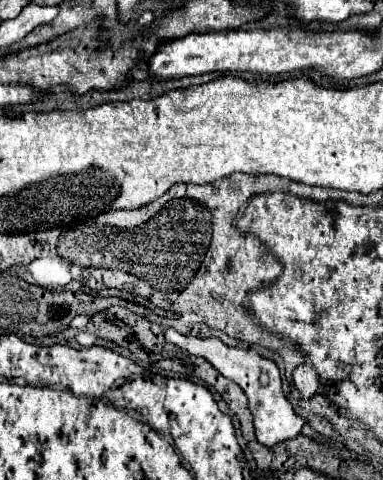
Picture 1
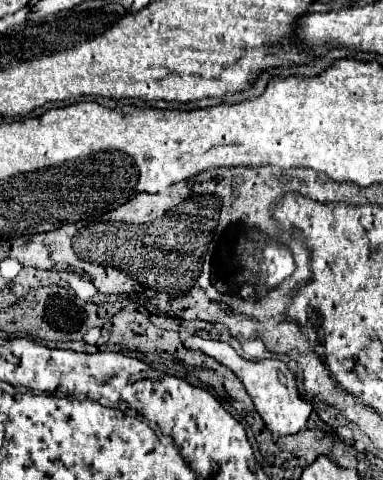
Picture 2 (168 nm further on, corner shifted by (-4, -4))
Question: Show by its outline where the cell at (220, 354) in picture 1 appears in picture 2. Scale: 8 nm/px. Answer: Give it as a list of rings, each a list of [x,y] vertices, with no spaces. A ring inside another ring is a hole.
[[[192,335],[184,339],[184,347],[192,349],[192,351],[200,351],[200,353],[216,359],[218,363],[222,363],[222,365],[226,365],[228,369],[234,371],[234,375],[242,381],[242,385],[246,387],[248,395],[252,397],[254,407],[260,413],[260,417],[264,419],[264,423],[266,423],[268,431],[272,433],[274,441],[278,441],[280,437],[286,437],[286,435],[294,435],[294,433],[298,433],[298,431],[302,431],[306,427],[314,407],[310,403],[306,403],[304,399],[300,399],[298,389],[296,389],[296,379],[288,371],[286,363],[282,363],[280,359],[248,361],[242,355],[238,355],[228,343],[206,341],[202,337],[192,337]]]

